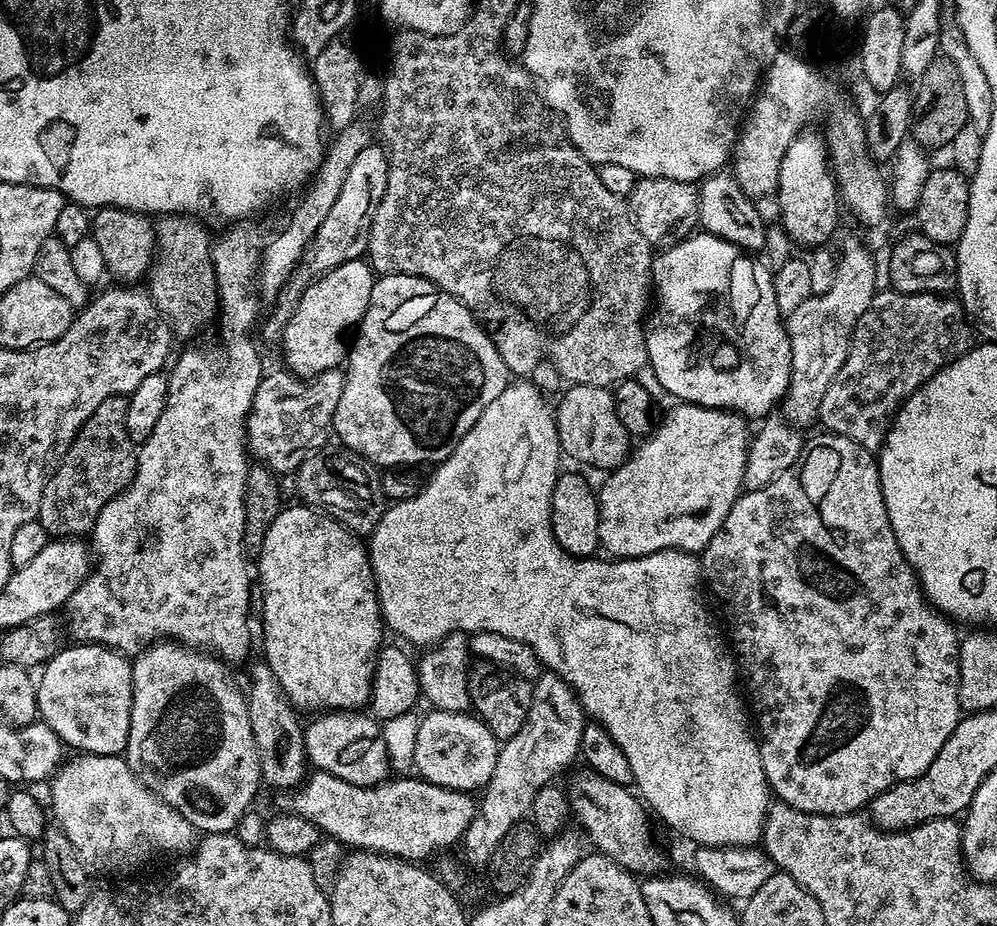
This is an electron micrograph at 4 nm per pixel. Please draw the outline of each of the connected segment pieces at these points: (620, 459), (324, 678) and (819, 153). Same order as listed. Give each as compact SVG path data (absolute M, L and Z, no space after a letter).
M572 384L569 389L560 400L560 409L557 407L554 412L561 449L584 464L607 470L619 469L630 455L630 433L618 418L613 393L608 388L585 384Z
M311 506L300 508L281 507L278 518L270 526L264 544L258 550L260 556L259 587L264 590L264 606L262 621L264 620L264 652L263 659L267 660L270 670L274 670L274 678L282 686L285 696L297 709L320 708L316 710L360 710L369 703L372 694L372 676L376 673L376 657L382 647L380 628L382 617L380 614L380 598L376 595L376 578L372 575L372 561L367 547L359 544L357 537L349 532L338 520L325 516L323 512Z
M812 130L805 131L803 134L797 136L796 141L792 143L789 148L786 150L786 154L782 158L782 166L780 167L780 182L778 185L778 197L780 196L780 220L784 223L784 232L788 239L790 239L793 245L798 246L798 244L805 244L808 247L808 250L815 249L817 246L824 246L828 243L827 240L831 238L832 235L836 232L836 223L840 220L840 204L842 208L842 200L838 195L838 189L836 187L836 178L832 174L832 170L829 164L829 154L828 146L823 135L815 136L812 133Z

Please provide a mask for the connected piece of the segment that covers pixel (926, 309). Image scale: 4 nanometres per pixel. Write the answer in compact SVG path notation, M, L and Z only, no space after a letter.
M877 291L866 314L860 316L846 362L830 382L818 417L829 433L850 438L873 454L884 447L890 421L900 405L939 368L956 359L966 321L959 299L951 295L887 291Z

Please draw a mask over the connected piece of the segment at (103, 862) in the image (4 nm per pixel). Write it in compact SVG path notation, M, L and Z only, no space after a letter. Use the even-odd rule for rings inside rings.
M80 754L77 757L69 764L68 761L61 763L51 777L52 808L56 811L55 823L64 831L66 838L70 838L74 850L78 850L93 873L124 872L127 868L136 868L146 863L155 852L187 853L193 847L198 836L197 829L181 812L161 800L139 776L135 776L127 759L91 754Z

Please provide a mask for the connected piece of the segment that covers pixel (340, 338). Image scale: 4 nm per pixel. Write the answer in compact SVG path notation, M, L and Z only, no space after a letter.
M363 259L342 262L340 266L318 277L302 294L294 314L286 322L282 345L284 360L295 375L317 376L331 368L340 368L346 360L344 339L359 325L370 302L374 272Z

